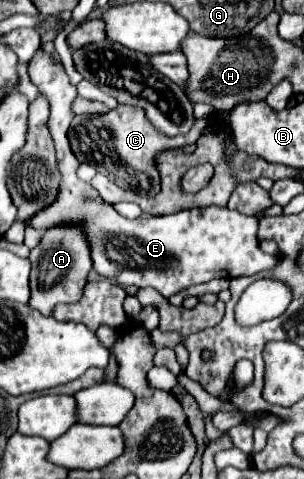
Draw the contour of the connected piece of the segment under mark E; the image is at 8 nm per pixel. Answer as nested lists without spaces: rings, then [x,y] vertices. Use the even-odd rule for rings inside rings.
[[[39,50],[29,62],[29,76],[39,92],[51,102],[49,130],[55,140],[61,188],[57,200],[53,200],[49,208],[43,208],[43,212],[37,212],[37,216],[31,216],[25,226],[35,230],[49,230],[59,224],[79,226],[85,232],[85,238],[89,238],[93,270],[97,274],[103,278],[119,280],[121,286],[151,286],[165,298],[171,298],[187,286],[203,284],[213,278],[249,276],[261,270],[273,270],[277,266],[277,256],[269,256],[259,250],[255,216],[245,216],[235,210],[217,206],[191,208],[169,216],[151,216],[137,220],[119,216],[91,184],[77,178],[79,162],[67,142],[67,130],[75,116],[71,106],[77,98],[77,90],[69,82],[69,76],[43,50]]]

